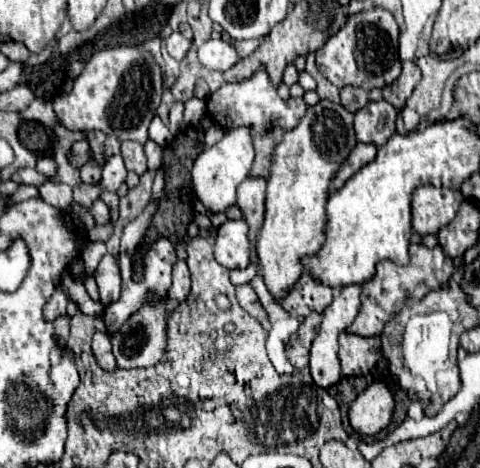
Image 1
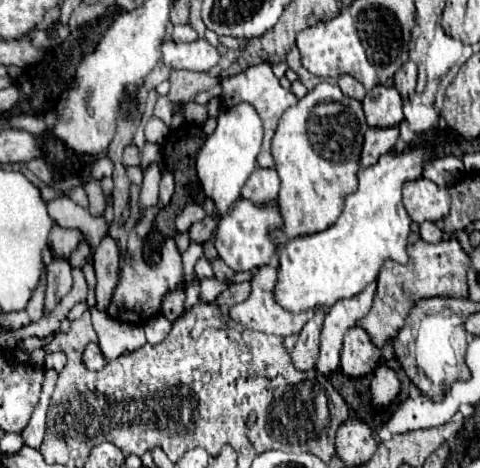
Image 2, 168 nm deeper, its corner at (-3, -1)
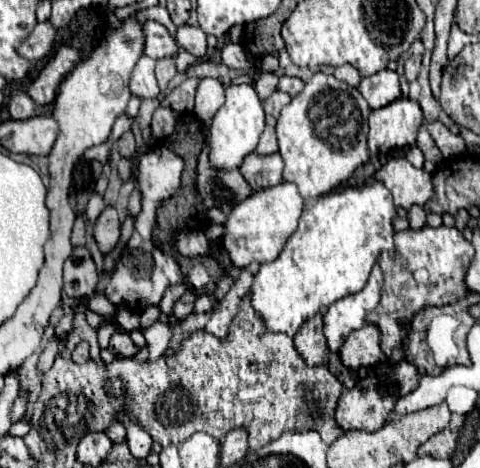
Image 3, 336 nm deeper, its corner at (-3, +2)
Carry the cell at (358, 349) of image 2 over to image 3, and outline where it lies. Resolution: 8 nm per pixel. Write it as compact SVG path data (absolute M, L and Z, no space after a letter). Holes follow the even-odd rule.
M363 325L347 335L341 347L341 361L347 369L359 369L383 363L387 357L379 349L379 327L377 325Z

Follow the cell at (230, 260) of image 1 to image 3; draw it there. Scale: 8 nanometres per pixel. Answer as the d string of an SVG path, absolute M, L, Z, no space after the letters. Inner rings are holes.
M281 183L275 187L263 189L247 197L247 201L241 201L239 205L235 205L235 209L231 209L223 225L225 227L223 247L227 249L233 265L239 269L245 269L251 263L267 263L279 257L287 239L297 229L297 221L303 213L303 207L305 203L293 183Z

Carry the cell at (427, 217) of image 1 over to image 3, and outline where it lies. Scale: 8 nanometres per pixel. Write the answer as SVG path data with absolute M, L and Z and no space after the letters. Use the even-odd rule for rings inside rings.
M391 159L385 163L375 177L383 177L393 193L397 207L411 209L413 205L425 205L433 197L431 175L423 169L415 169L407 159Z

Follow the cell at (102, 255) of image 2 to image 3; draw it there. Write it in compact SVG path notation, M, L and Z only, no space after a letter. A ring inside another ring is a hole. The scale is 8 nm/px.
M105 207L103 213L99 215L97 223L95 223L95 241L99 245L99 251L103 255L107 255L109 251L113 251L119 243L119 219L117 219L117 211L113 207Z

